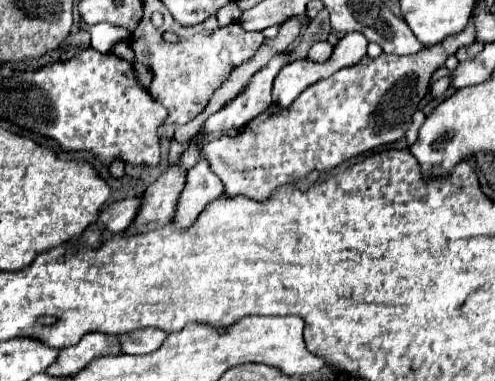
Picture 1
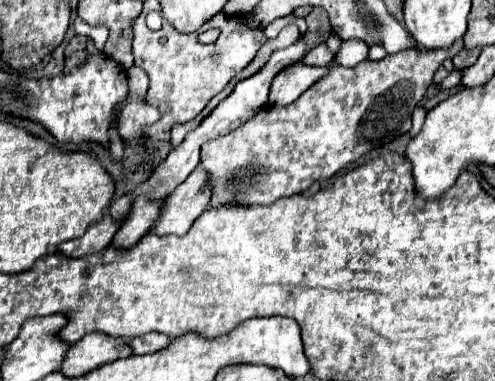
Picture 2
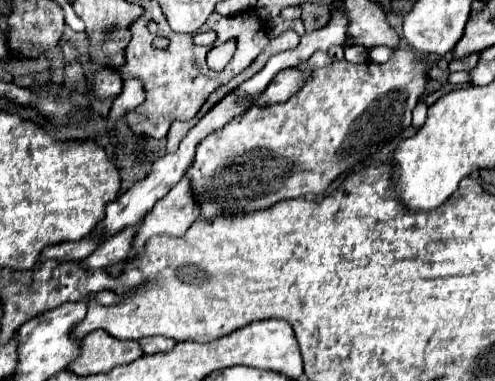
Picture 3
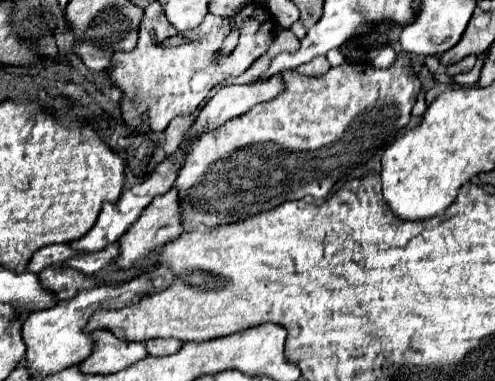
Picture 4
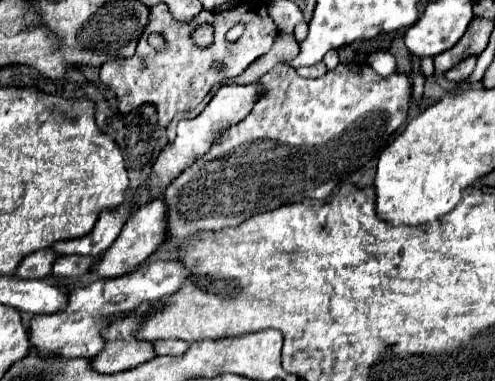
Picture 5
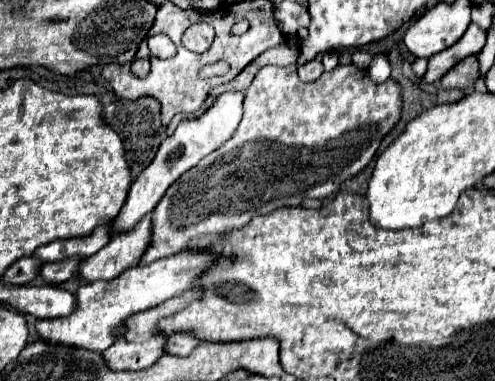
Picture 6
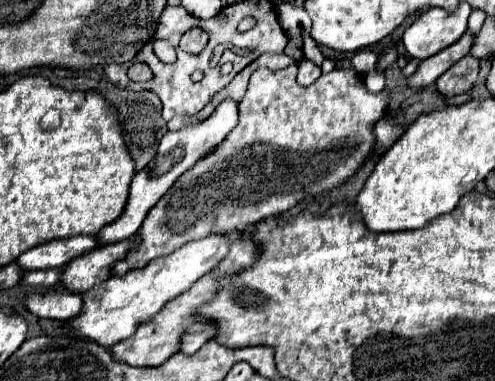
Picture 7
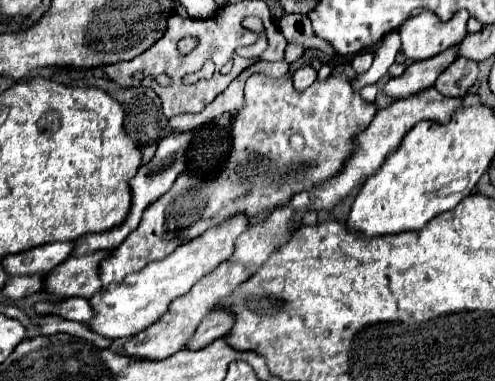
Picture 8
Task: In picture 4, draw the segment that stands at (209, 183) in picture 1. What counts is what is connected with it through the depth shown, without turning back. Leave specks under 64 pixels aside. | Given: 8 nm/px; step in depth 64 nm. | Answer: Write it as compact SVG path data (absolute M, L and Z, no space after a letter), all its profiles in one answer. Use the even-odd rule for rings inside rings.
M172 188L168 194L156 196L152 200L152 204L142 212L142 216L120 238L120 258L114 264L118 264L120 268L132 268L138 260L144 260L156 248L160 248L168 240L178 238L182 232L184 232L184 228L182 228L182 216L180 216L180 200L178 200L176 188Z

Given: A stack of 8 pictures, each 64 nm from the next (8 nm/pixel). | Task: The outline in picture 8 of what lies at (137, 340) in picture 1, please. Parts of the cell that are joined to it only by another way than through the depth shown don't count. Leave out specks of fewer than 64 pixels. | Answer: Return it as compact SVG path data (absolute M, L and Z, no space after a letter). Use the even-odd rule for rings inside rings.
M212 310L202 322L200 328L196 328L196 332L192 334L192 340L188 340L186 348L188 350L200 350L204 346L208 346L210 342L218 340L224 336L224 332L228 332L234 324L234 318L228 312L222 310Z

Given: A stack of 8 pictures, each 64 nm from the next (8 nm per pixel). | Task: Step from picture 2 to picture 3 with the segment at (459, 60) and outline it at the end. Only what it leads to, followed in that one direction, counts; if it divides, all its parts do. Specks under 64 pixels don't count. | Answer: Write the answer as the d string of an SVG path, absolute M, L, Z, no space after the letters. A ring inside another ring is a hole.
M470 54L470 56L464 56L464 58L456 58L450 62L450 72L458 72L458 70L472 70L478 62L478 54Z

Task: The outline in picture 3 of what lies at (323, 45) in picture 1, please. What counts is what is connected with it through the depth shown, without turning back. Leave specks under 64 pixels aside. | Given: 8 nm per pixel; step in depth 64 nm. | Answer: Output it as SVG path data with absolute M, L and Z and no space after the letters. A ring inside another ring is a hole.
M314 52L304 64L300 64L298 68L300 70L318 70L318 68L324 68L324 66L328 66L328 64L332 64L332 58L328 56L328 52Z

